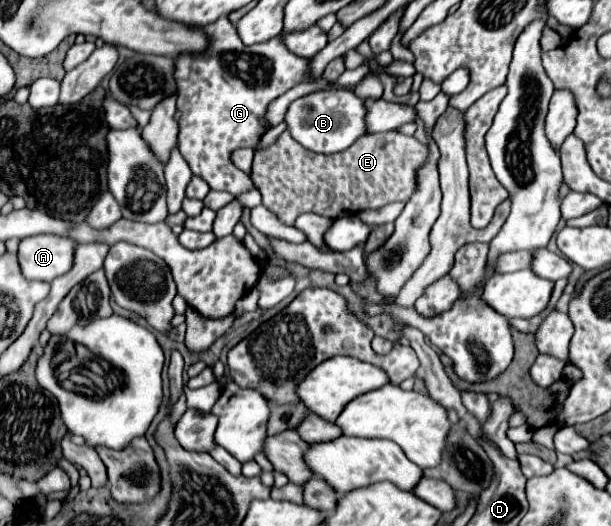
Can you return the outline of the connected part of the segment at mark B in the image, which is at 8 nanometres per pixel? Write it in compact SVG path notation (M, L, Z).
M318 90L308 96L302 96L294 100L286 112L286 124L294 140L298 140L308 150L320 152L320 154L336 154L340 150L346 150L366 132L364 124L364 100L358 98L350 90Z

